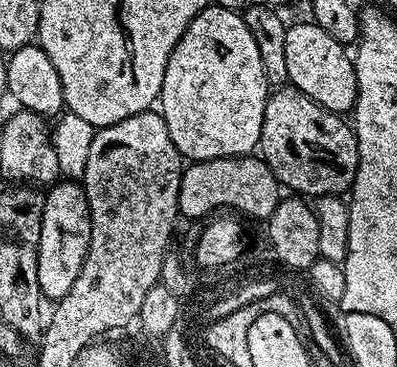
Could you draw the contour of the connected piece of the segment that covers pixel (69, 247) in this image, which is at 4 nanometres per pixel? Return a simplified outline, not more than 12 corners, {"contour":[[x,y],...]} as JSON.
{"contour":[[61,179],[41,202],[39,287],[71,291],[91,243],[84,184]]}

